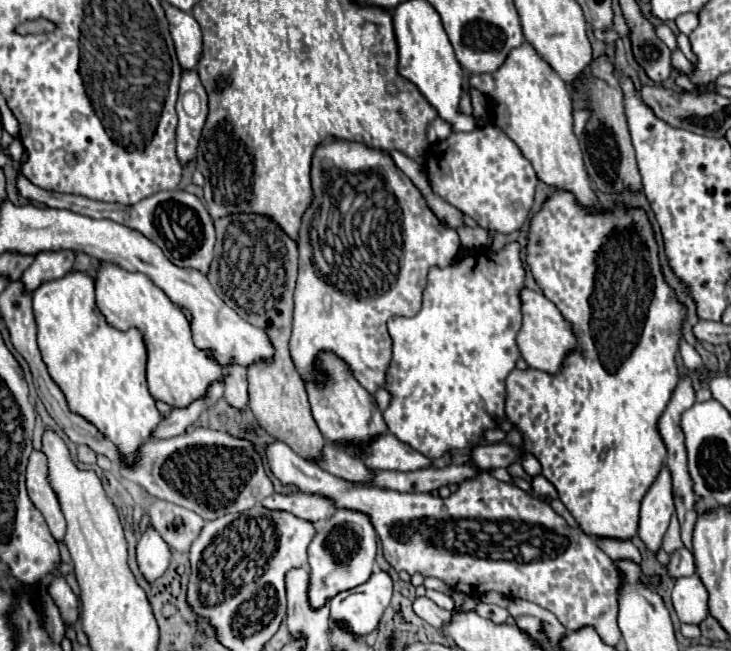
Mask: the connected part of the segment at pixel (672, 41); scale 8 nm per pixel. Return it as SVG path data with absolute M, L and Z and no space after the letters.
M663 23L658 26L656 28L656 34L663 43L665 43L667 46L672 46L673 50L678 47L676 35L666 24Z

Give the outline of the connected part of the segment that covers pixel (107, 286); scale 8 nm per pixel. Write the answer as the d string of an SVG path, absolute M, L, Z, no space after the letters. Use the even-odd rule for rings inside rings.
M102 263L94 279L96 305L106 321L122 331L136 327L144 335L144 343L148 347L148 389L154 399L182 409L188 407L194 399L202 399L210 383L222 379L222 369L212 351L202 351L194 345L190 323L184 313L174 307L146 275L124 271L112 263Z

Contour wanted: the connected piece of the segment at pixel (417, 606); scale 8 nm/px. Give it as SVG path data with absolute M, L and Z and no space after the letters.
M416 597L412 601L412 611L424 619L426 623L430 623L432 627L442 627L444 623L450 621L450 611L440 609L434 601L430 601L428 597Z

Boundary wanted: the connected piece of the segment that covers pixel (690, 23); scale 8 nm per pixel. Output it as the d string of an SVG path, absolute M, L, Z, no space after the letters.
M684 13L676 19L676 25L684 35L690 35L698 27L698 15L696 13Z

